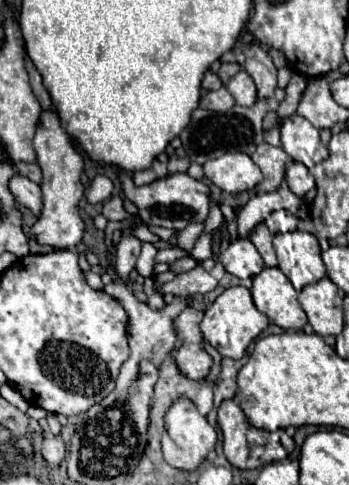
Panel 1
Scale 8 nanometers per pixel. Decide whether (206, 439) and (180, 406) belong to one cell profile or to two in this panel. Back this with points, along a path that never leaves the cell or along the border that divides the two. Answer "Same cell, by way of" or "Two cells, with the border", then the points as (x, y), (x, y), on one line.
Same cell, by way of (207, 433), (186, 428)

